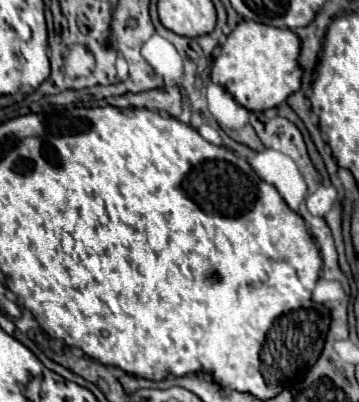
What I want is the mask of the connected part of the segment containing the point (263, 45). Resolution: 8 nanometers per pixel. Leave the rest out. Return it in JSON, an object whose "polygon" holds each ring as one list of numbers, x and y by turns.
{"polygon":[[240,21,222,45,222,55,214,59,210,79,228,89,228,93,248,111,266,111,284,103,302,83,298,67,300,39,290,29,276,29,256,21]]}

